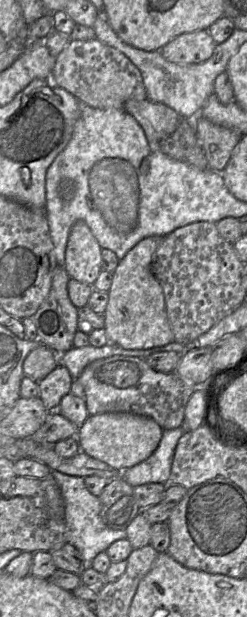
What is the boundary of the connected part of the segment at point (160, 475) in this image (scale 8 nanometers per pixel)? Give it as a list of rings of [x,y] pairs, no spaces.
[[[182,427],[163,430],[157,449],[144,461],[124,470],[122,479],[132,487],[147,483],[169,484],[175,449],[183,434]]]

